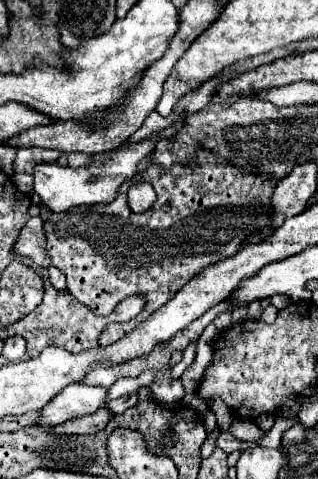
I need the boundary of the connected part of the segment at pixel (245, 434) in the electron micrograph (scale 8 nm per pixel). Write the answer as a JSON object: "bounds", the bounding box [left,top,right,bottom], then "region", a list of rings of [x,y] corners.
{"bounds":[228,418,264,442],"region":[[[234,418],[228,432],[238,438],[238,440],[244,440],[244,442],[258,442],[264,432],[258,432],[258,426],[252,422],[252,420],[242,420],[242,418]]]}

